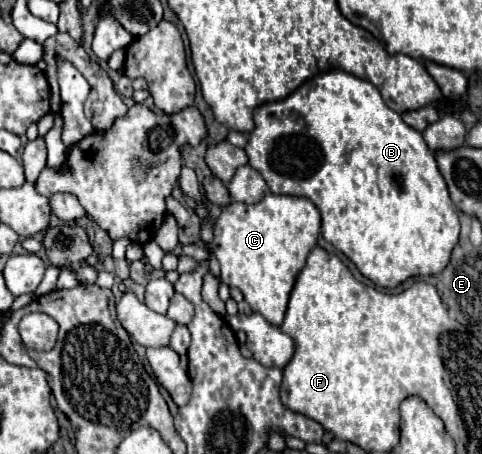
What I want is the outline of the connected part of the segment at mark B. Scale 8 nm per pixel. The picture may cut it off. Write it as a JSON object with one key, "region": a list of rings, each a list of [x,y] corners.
{"region":[[[330,70],[330,72],[324,72],[324,74],[312,76],[298,90],[294,90],[288,98],[258,106],[256,112],[254,112],[254,122],[256,122],[256,128],[248,136],[248,146],[246,146],[246,154],[250,158],[250,166],[256,168],[262,174],[262,178],[266,180],[268,188],[274,194],[304,196],[304,198],[312,200],[314,206],[320,210],[320,216],[322,216],[322,226],[324,226],[322,236],[336,250],[344,252],[356,264],[356,268],[362,272],[362,276],[372,280],[376,286],[396,288],[398,284],[406,282],[412,276],[434,276],[434,274],[440,274],[450,264],[452,250],[454,250],[454,246],[460,240],[460,222],[458,222],[456,208],[454,208],[454,204],[450,200],[448,186],[446,186],[446,182],[444,182],[444,178],[442,178],[442,174],[438,170],[434,152],[426,146],[426,142],[424,142],[424,138],[422,138],[422,134],[418,130],[414,130],[408,124],[404,124],[402,116],[398,112],[390,110],[382,102],[380,90],[372,82],[356,78],[356,76],[352,76],[348,72],[342,72],[342,70]]]}

